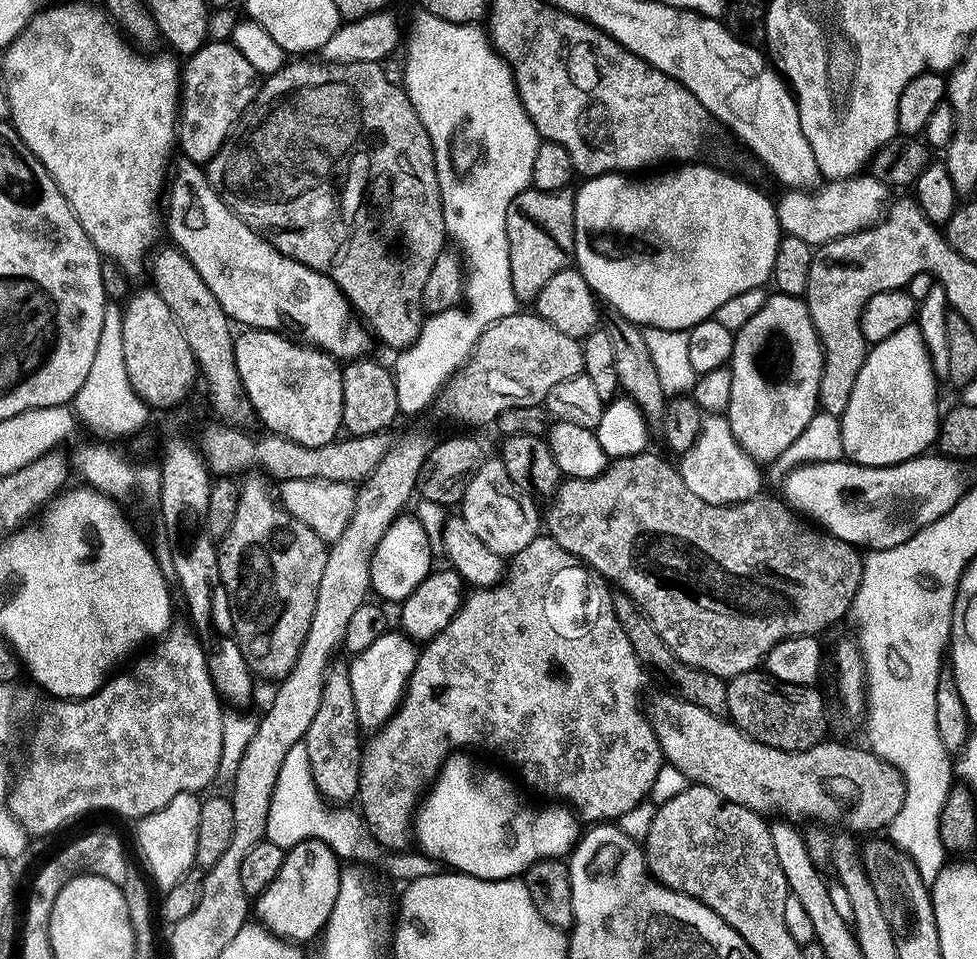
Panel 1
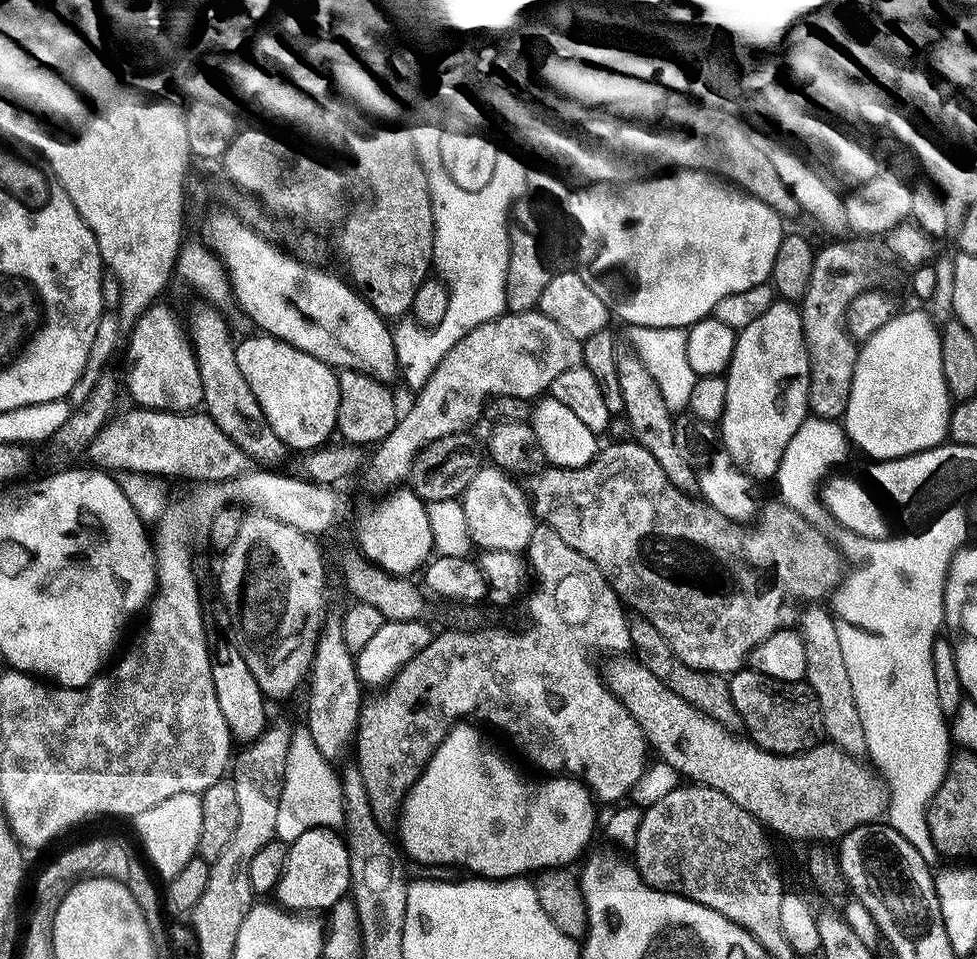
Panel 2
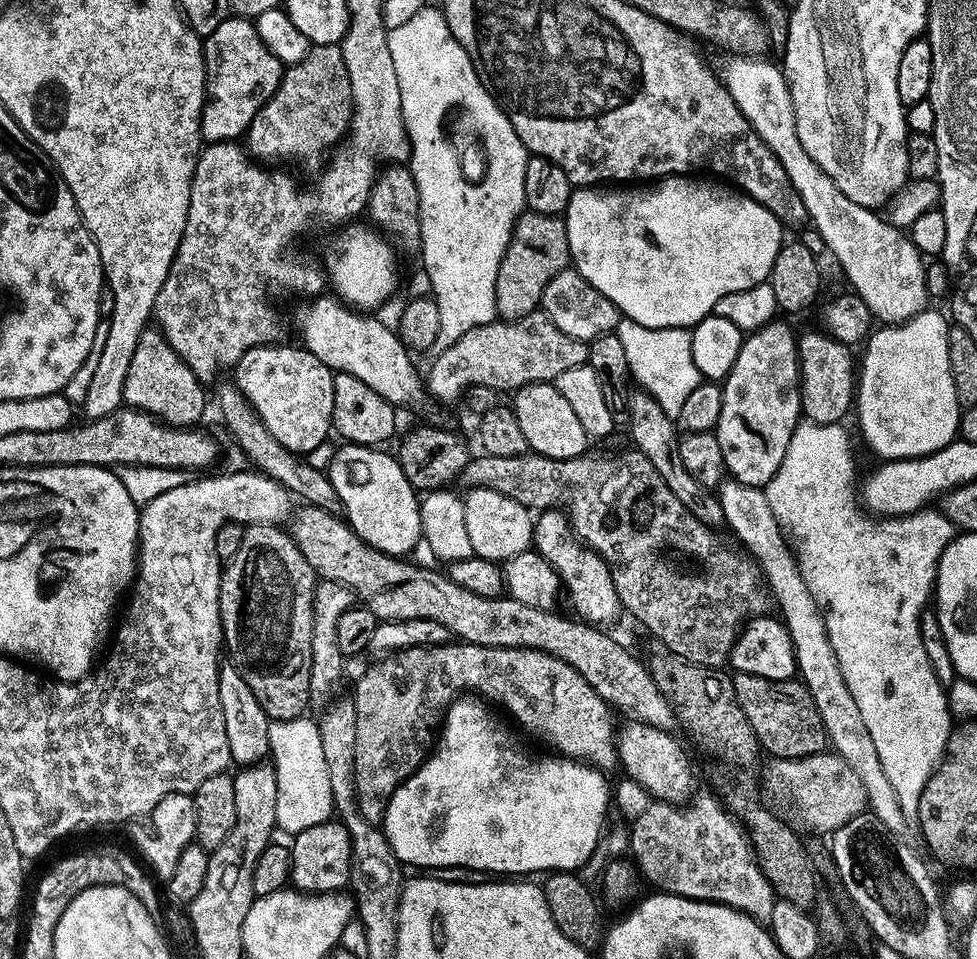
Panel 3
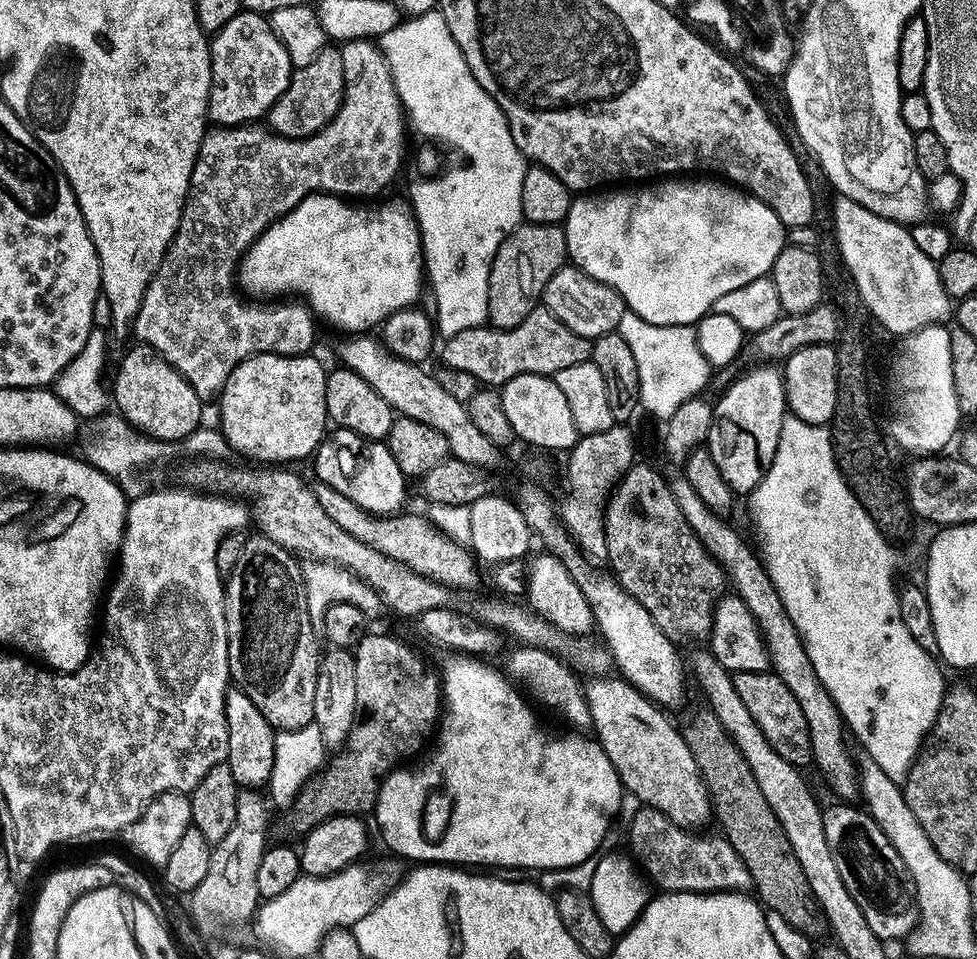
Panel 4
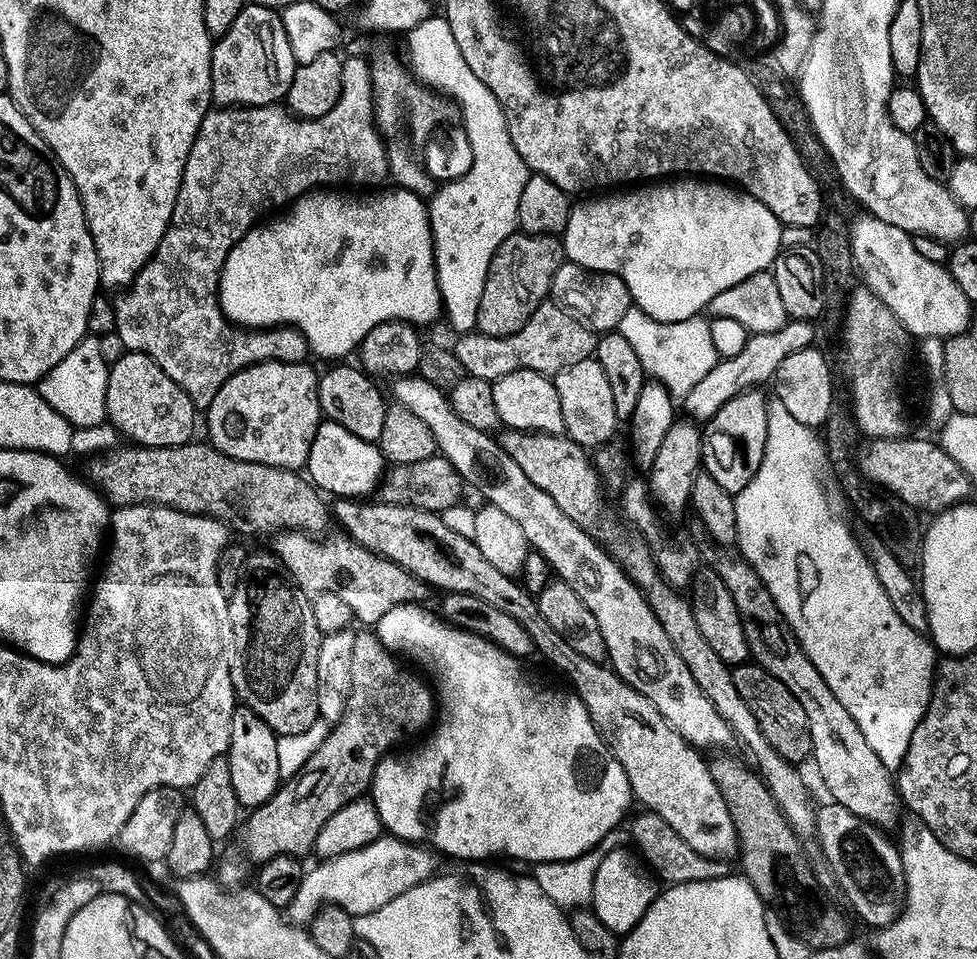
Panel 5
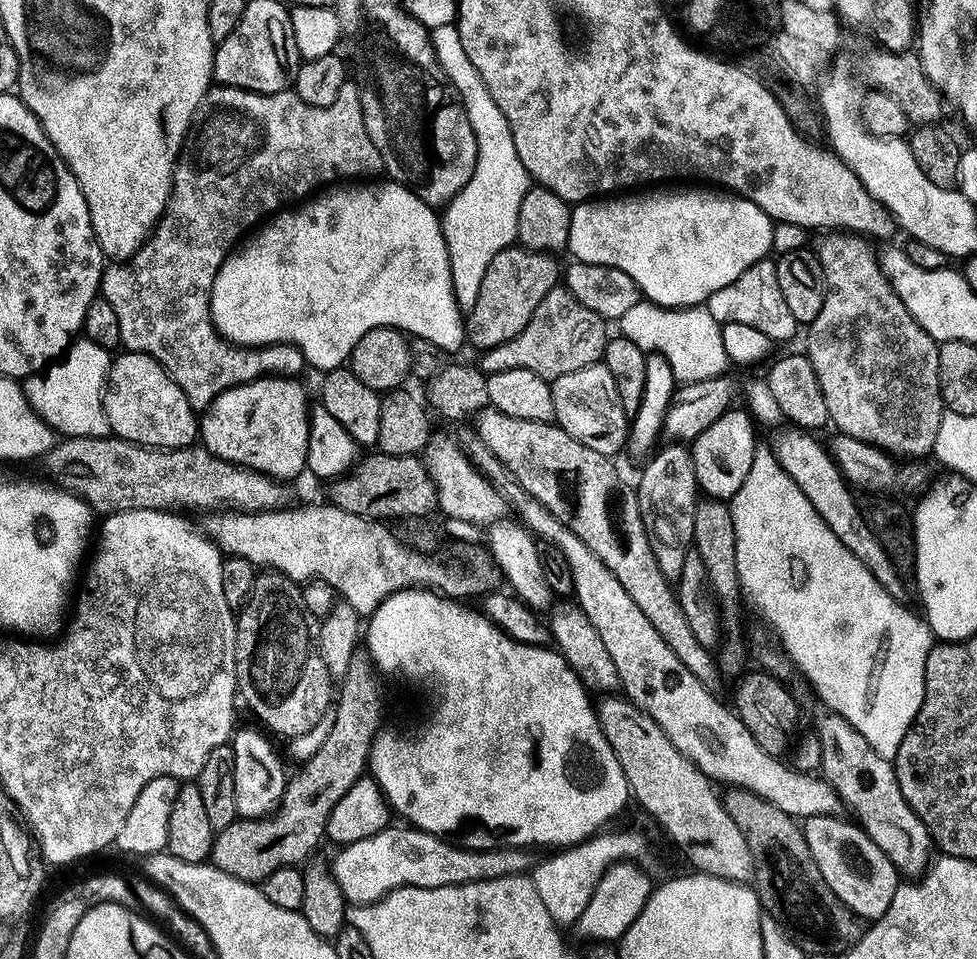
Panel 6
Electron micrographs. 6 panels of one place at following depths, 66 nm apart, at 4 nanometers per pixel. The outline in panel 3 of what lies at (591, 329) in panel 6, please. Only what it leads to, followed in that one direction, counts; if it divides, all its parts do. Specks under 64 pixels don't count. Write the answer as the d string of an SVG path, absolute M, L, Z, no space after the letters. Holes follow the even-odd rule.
M543 311L531 312L526 318L517 320L493 320L491 324L474 326L474 330L466 330L458 342L454 342L449 348L435 353L436 361L432 369L426 372L426 392L429 397L441 400L444 404L452 404L461 399L471 384L481 384L503 390L515 390L527 384L539 384L541 382L555 382L558 374L570 370L574 366L582 366L588 363L588 344L583 340L574 338L570 334L562 334L554 322L545 316Z

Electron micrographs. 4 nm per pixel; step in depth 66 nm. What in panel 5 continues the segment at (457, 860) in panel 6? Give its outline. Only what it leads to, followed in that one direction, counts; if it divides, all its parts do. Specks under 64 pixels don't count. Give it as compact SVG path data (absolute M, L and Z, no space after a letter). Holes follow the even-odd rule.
M381 834L374 842L358 850L350 850L350 854L336 854L334 858L321 859L316 862L320 864L314 865L313 868L309 867L302 878L302 886L298 886L298 894L294 894L294 902L286 909L287 919L297 926L307 925L316 911L325 906L346 910L353 918L370 914L386 906L386 902L398 898L398 894L406 894L406 890L425 884L427 880L437 875L436 859L438 859L437 853L423 843L400 840L396 836Z

